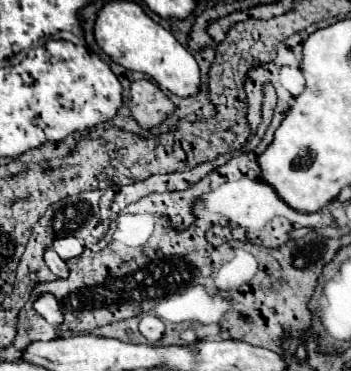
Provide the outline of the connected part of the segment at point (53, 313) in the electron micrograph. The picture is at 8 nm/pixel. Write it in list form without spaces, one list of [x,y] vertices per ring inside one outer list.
[[[49,292],[39,294],[39,296],[33,300],[33,308],[35,308],[35,310],[53,326],[53,328],[57,328],[57,326],[63,322],[59,304],[57,304],[57,300],[55,300]]]

